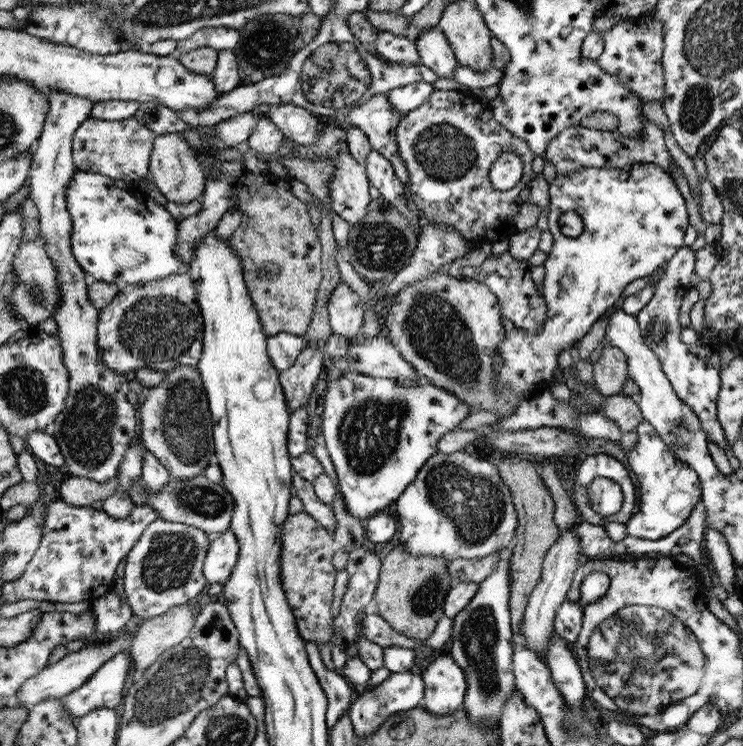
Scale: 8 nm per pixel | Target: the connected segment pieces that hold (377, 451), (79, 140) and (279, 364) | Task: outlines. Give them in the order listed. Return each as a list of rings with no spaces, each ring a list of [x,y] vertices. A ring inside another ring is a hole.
[[[353,370],[344,374],[333,373],[328,380],[328,390],[326,393],[323,423],[320,434],[325,448],[331,456],[331,462],[338,476],[339,492],[343,497],[347,511],[352,516],[359,518],[365,527],[366,520],[378,512],[383,512],[391,503],[394,503],[404,490],[406,490],[406,487],[416,479],[417,473],[421,470],[422,466],[424,466],[424,463],[428,462],[428,460],[430,460],[429,458],[436,452],[438,442],[442,439],[442,436],[458,429],[460,422],[464,421],[473,413],[475,412],[472,411],[470,407],[466,407],[466,403],[462,403],[460,399],[456,399],[446,388],[434,386],[422,375],[419,375],[415,380],[411,380],[411,384],[405,384],[405,382],[401,382],[401,380],[396,380],[395,378],[372,378],[371,376],[359,374]]]
[[[91,116],[79,126],[74,136],[75,165],[80,171],[92,171],[133,184],[150,175],[150,150],[154,136],[157,136],[155,131],[135,117],[110,121]]]
[[[280,332],[267,337],[267,351],[274,368],[286,371],[294,366],[295,360],[305,347],[305,338]]]

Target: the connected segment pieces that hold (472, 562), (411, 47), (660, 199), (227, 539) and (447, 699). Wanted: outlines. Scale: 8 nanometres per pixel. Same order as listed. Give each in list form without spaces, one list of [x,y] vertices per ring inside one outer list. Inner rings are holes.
[[[500,553],[484,558],[457,558],[447,562],[447,571],[454,581],[482,582],[492,574]]]
[[[381,31],[377,34],[376,40],[374,42],[377,52],[379,52],[380,58],[388,60],[392,63],[400,63],[402,65],[418,65],[420,58],[418,58],[418,50],[414,41],[410,38],[404,36],[402,37],[400,33],[395,33],[392,31]]]
[[[636,163],[632,166],[627,166],[623,169],[617,168],[596,168],[596,167],[580,167],[575,173],[571,175],[558,175],[552,183],[549,184],[550,205],[548,214],[548,230],[553,234],[554,244],[552,250],[547,254],[546,262],[543,264],[545,268],[545,277],[543,280],[542,294],[544,300],[547,302],[547,319],[545,326],[536,332],[528,332],[521,327],[516,327],[513,332],[505,331],[505,339],[499,344],[497,351],[499,358],[495,362],[495,385],[497,386],[497,393],[499,395],[512,395],[512,398],[521,400],[525,395],[540,387],[541,384],[547,381],[554,380],[554,372],[559,367],[559,354],[562,351],[568,351],[574,346],[575,342],[579,340],[592,328],[592,325],[600,320],[622,296],[624,288],[636,278],[644,278],[644,276],[651,275],[657,268],[664,267],[665,264],[676,254],[679,248],[683,247],[684,237],[689,227],[688,212],[686,211],[686,202],[684,196],[680,193],[673,178],[665,173],[665,170],[654,163]],[[573,210],[580,215],[583,220],[583,231],[577,237],[570,238],[564,236],[560,230],[558,221],[560,216],[565,212]]]
[[[226,529],[220,536],[212,537],[203,562],[203,571],[210,584],[224,584],[239,557],[239,545],[234,531]]]
[[[446,650],[439,651],[420,675],[425,687],[421,706],[428,712],[441,716],[462,707],[468,683]]]

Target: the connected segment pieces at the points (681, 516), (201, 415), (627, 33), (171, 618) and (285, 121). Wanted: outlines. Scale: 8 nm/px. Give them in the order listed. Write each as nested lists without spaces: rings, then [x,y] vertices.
[[[643,420],[635,432],[638,443],[626,452],[626,456],[640,486],[640,506],[638,512],[625,523],[627,536],[656,541],[672,534],[688,520],[695,504],[701,499],[701,483],[698,474],[669,451],[650,422]]]
[[[179,366],[175,371],[162,375],[161,381],[155,387],[145,389],[145,393],[146,400],[140,406],[140,419],[143,420],[143,426],[140,427],[138,436],[144,448],[155,454],[156,460],[168,468],[170,480],[190,480],[190,478],[202,475],[205,469],[213,463],[215,444],[209,399],[198,368]]]
[[[652,13],[622,21],[603,31],[604,50],[597,59],[600,69],[620,79],[630,92],[637,94],[643,102],[663,102],[665,76],[662,70],[664,50],[663,22],[653,18]]]
[[[188,602],[168,609],[159,617],[145,619],[128,650],[135,660],[131,677],[156,662],[165,650],[180,644],[192,630],[198,611]]]
[[[294,104],[270,106],[268,118],[293,146],[310,146],[319,138],[321,119],[312,116],[305,108]]]

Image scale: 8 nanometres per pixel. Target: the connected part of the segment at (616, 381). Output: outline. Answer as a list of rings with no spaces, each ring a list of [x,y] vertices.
[[[604,341],[600,358],[593,365],[593,377],[598,391],[605,398],[622,394],[628,376],[626,355],[618,347]]]

